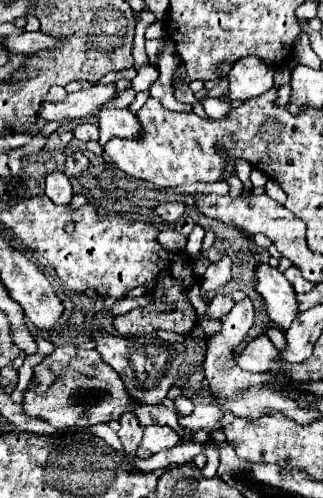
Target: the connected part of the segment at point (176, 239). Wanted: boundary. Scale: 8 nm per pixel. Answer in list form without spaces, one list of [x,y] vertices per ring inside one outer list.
[[[163,229],[159,233],[159,243],[167,249],[167,251],[183,251],[187,237],[175,229]]]

